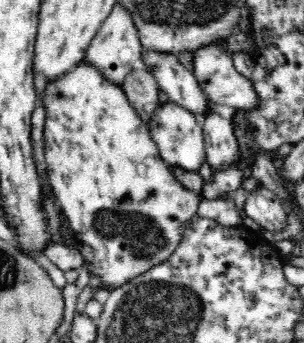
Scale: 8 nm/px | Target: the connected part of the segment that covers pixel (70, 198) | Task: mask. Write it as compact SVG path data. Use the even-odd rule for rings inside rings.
M81 60L79 64L75 64L73 68L69 68L67 72L61 72L61 76L57 76L55 80L47 80L44 90L39 94L39 104L45 109L45 124L43 124L43 141L45 155L45 162L48 173L48 180L54 196L56 196L57 203L70 222L70 230L73 232L74 242L73 245L84 256L86 262L91 264L92 272L100 274L98 279L92 279L91 283L109 284L110 288L117 288L121 284L125 284L127 280L139 276L141 272L149 270L152 266L164 262L173 254L177 248L177 244L183 236L185 228L185 220L193 218L193 214L197 212L197 206L203 199L201 192L189 191L177 183L175 177L171 175L169 167L161 161L163 158L158 152L156 142L151 139L151 132L137 111L132 107L129 102L125 91L120 85L115 84L113 81L105 78L102 72L88 60Z

